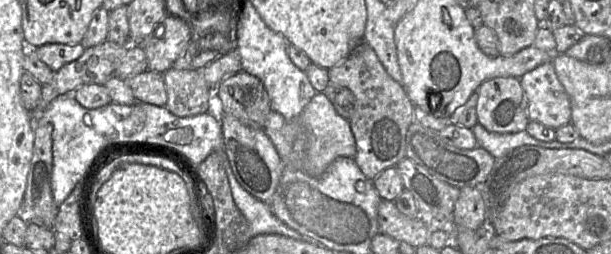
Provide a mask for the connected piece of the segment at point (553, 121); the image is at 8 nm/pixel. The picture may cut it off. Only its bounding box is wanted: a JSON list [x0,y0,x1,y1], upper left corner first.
[520,61,571,129]

